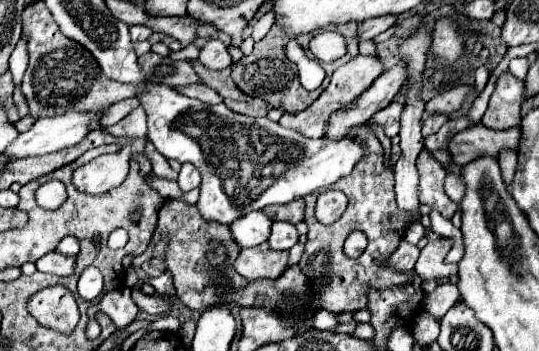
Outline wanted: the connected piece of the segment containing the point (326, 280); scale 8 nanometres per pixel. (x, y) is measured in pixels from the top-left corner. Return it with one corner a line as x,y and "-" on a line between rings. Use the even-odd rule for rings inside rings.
372,123
362,125
354,137
364,145
366,153
362,155
362,161
354,165
348,177
330,185
330,189
340,189
348,197
348,207
342,217
332,225
318,223
318,219
314,217
314,205
316,197
322,191
314,191
304,197
308,241
300,259
300,269
302,273
306,273
310,285
314,285
314,293
318,293
318,311
326,309
332,313
354,313
358,309
366,309
366,293
370,287
388,289
412,283
412,275
390,269
386,265
386,257
390,257
390,253
398,247
406,227
420,221
420,213
402,213
402,209
398,209
394,199
394,173
382,163
382,145
376,133
372,131
-
354,229
366,233
368,247
358,259
348,259
342,253
342,245

